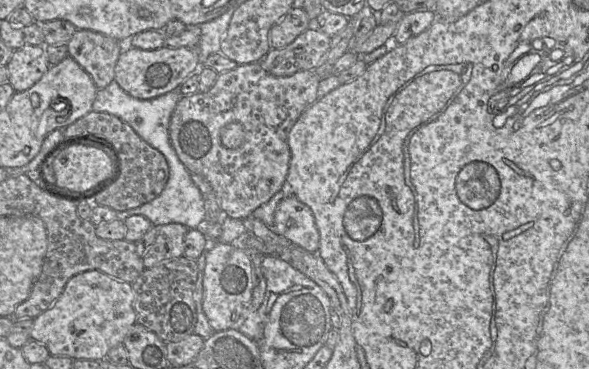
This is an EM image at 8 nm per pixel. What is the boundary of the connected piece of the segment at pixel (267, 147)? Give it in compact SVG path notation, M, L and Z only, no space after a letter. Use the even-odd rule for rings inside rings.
M259 62L241 64L236 68L218 74L218 78L213 87L205 93L193 93L191 95L181 96L170 119L169 136L172 147L174 148L179 160L183 163L190 173L203 176L212 186L216 195L220 208L225 216L233 219L245 220L249 219L254 210L266 203L281 189L287 189L286 178L288 174L291 152L288 144L288 136L300 115L317 99L317 91L321 78L314 70L303 70L296 72L290 76L276 77L267 73ZM231 122L239 122L244 127L244 143L237 149L225 148L220 140L220 130Z

